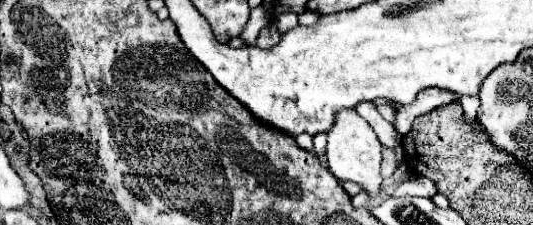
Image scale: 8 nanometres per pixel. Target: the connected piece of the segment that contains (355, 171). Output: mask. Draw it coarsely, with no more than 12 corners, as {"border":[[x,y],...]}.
{"border":[[355,111],[327,133],[329,171],[367,195],[381,185],[381,143]]}

